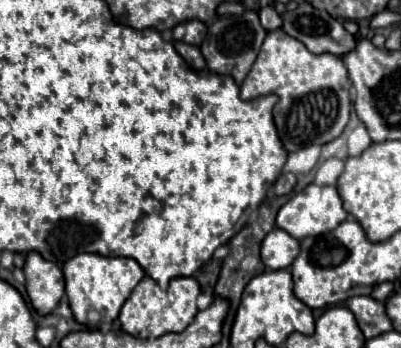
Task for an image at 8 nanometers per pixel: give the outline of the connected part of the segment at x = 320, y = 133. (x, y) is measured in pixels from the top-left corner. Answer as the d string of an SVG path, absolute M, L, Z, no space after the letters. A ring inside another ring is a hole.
M275 29L267 33L257 61L241 83L241 99L255 99L269 93L279 95L273 117L285 149L293 153L307 145L329 143L341 135L349 121L349 89L351 81L341 57L333 53L315 55L299 39Z

